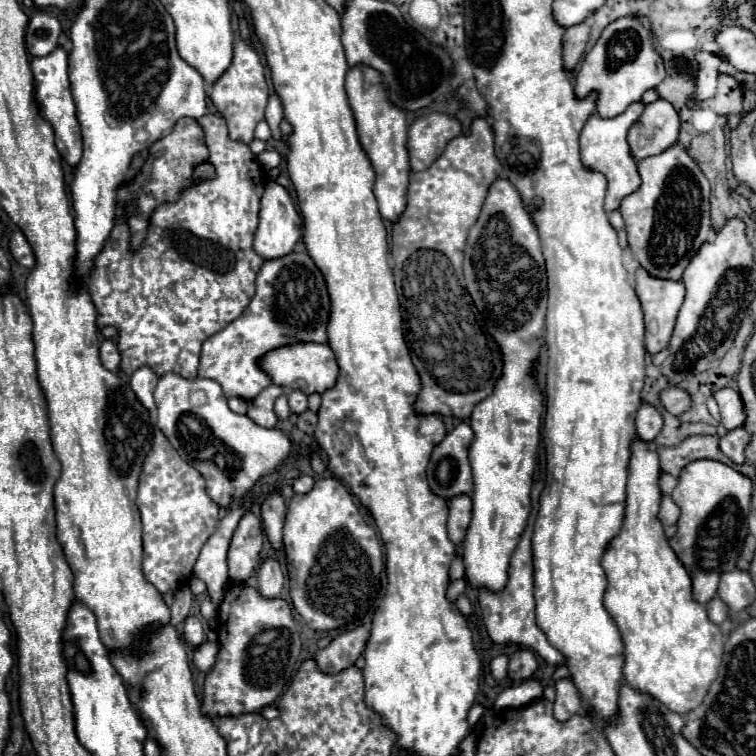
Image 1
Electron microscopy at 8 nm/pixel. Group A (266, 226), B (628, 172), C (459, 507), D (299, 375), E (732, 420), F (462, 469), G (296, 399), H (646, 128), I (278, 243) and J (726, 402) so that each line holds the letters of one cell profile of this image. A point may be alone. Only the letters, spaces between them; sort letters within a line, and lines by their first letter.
A I
B
C
D
E J
F
G
H

